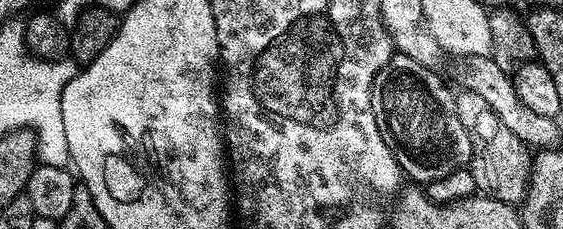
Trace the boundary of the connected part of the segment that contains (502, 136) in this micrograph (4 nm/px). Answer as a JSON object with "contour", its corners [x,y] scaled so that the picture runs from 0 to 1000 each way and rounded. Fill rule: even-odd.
{"contour":[[[828,389],[812,397],[812,489],[815,528],[822,528],[822,563],[837,598],[837,651],[840,681],[833,707],[831,747],[844,773],[844,808],[853,847],[867,852],[870,869],[885,869],[906,895],[925,895],[940,838],[940,777],[947,751],[947,677],[941,646],[934,642],[886,511],[858,441],[853,397]]]}

